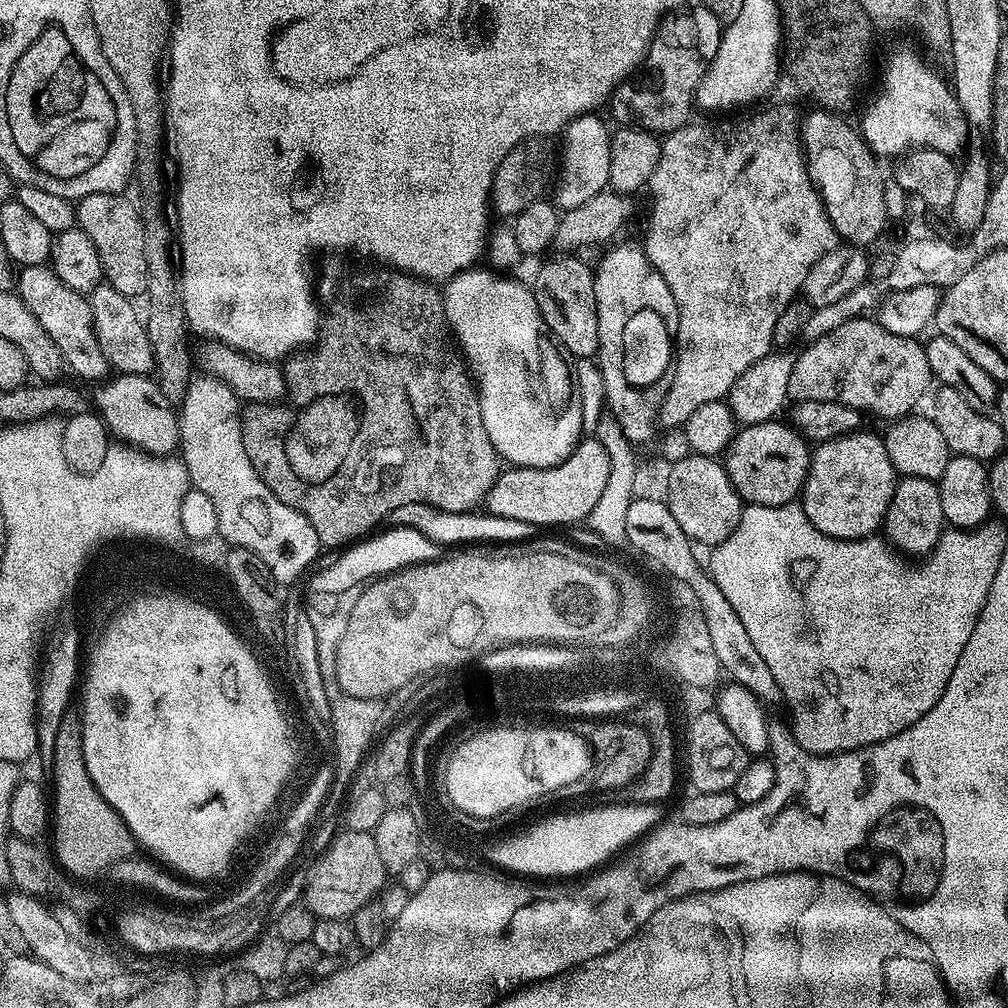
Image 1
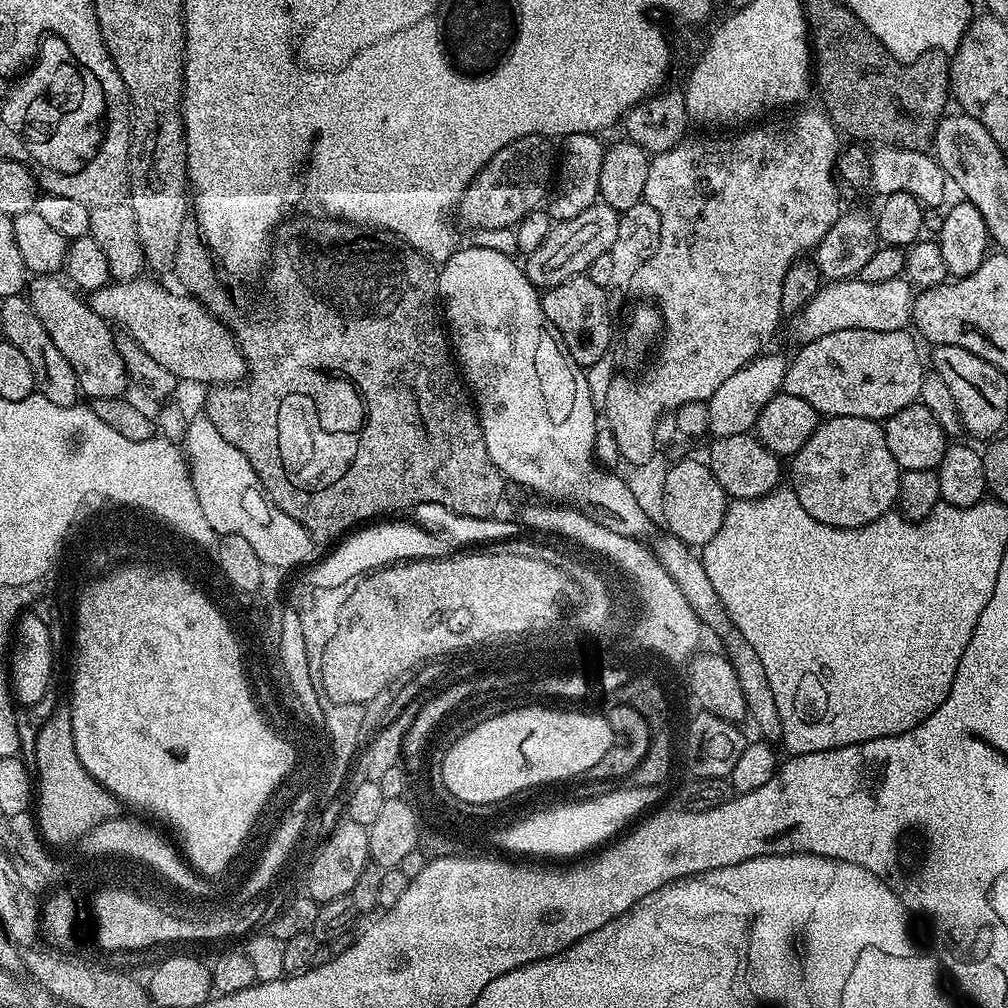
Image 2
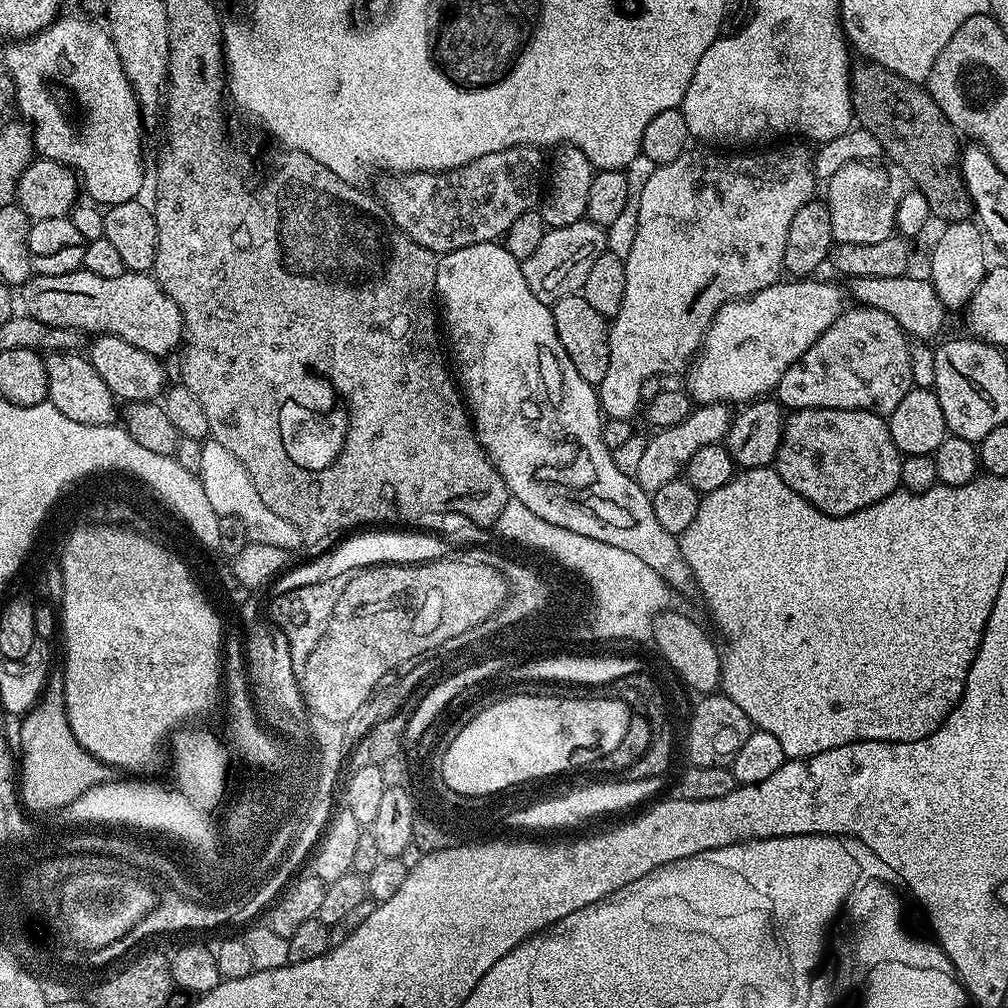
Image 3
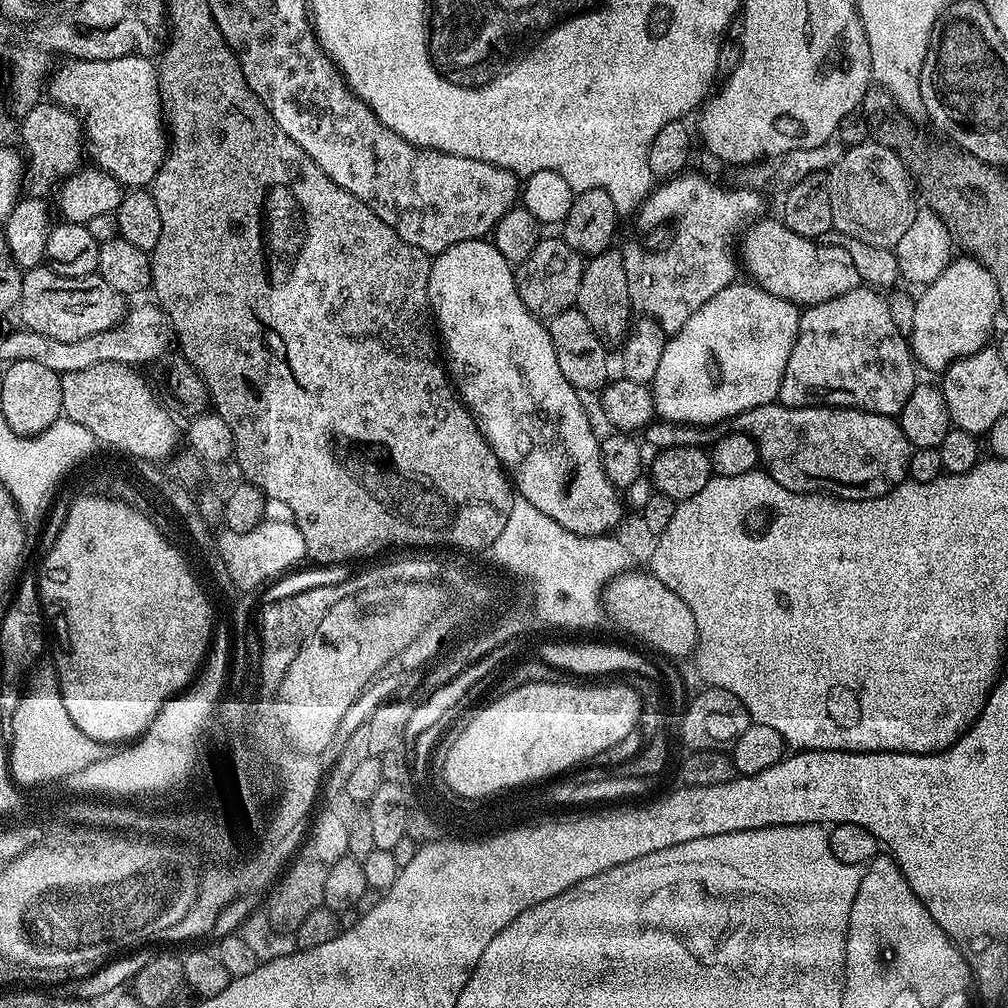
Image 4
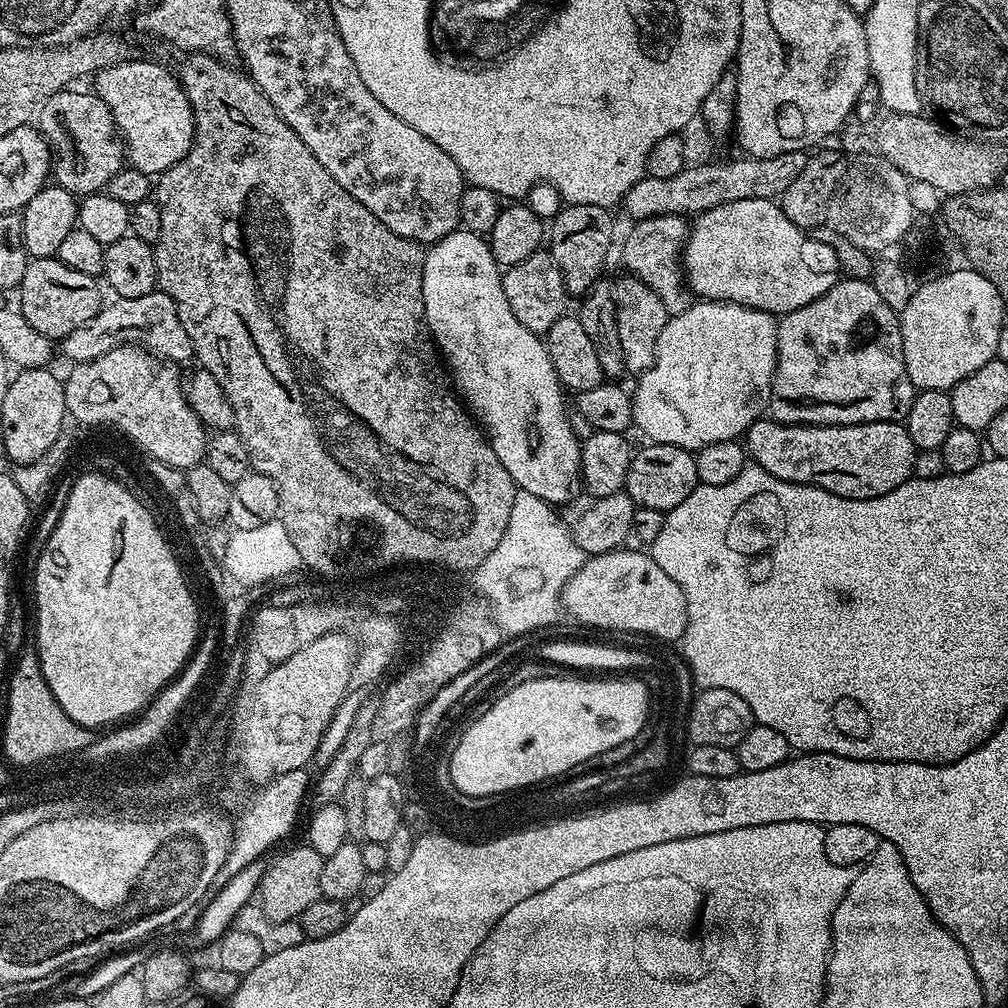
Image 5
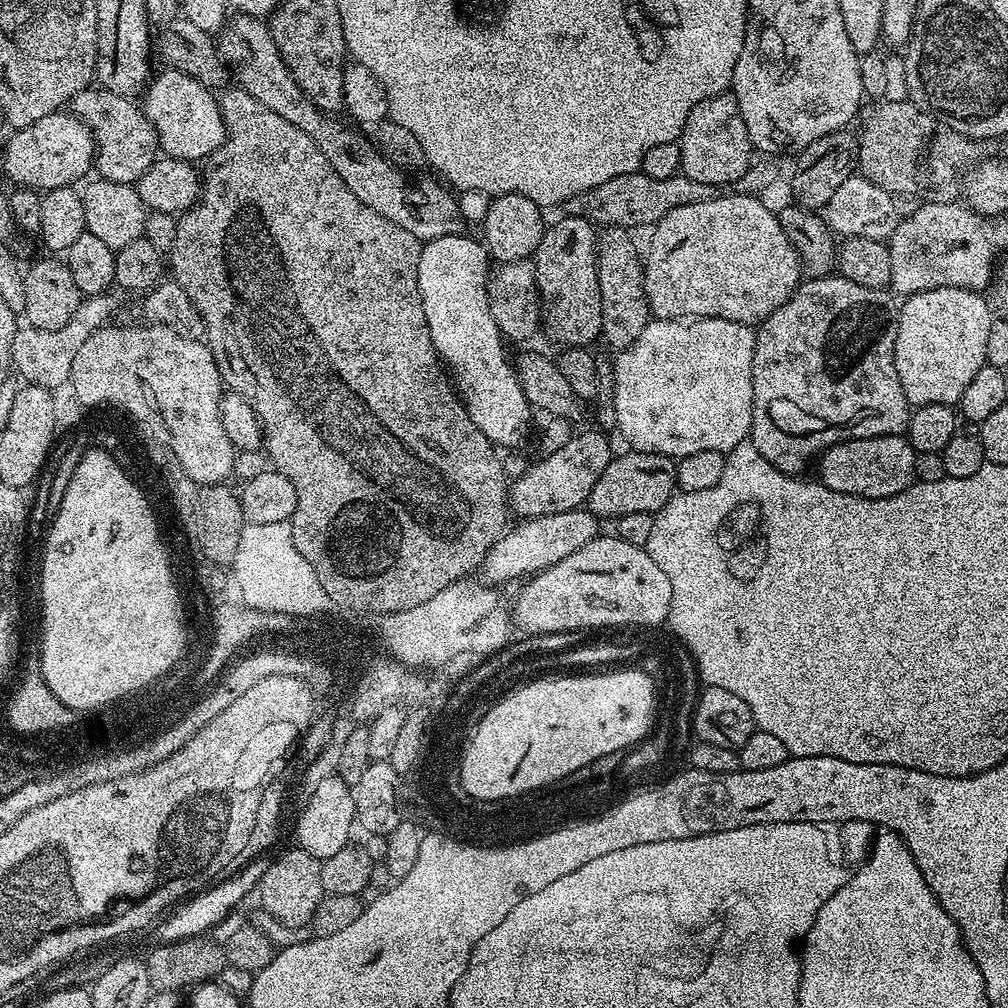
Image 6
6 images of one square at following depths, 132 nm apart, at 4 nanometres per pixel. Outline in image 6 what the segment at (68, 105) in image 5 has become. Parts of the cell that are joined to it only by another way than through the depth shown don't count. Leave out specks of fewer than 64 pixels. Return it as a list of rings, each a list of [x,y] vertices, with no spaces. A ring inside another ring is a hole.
[[[93,86],[72,96],[70,111],[92,131],[96,143],[94,168],[99,179],[135,185],[158,159],[160,139],[148,115],[135,99]]]

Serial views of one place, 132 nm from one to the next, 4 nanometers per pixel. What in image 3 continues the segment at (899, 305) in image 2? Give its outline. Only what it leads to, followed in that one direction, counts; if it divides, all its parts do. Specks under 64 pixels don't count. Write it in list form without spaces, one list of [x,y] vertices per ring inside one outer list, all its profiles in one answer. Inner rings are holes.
[[[792,278],[787,281],[789,284],[777,282],[718,309],[687,373],[686,391],[697,405],[744,406],[775,393],[782,374],[845,311],[843,290],[836,284],[823,284],[816,279]]]

